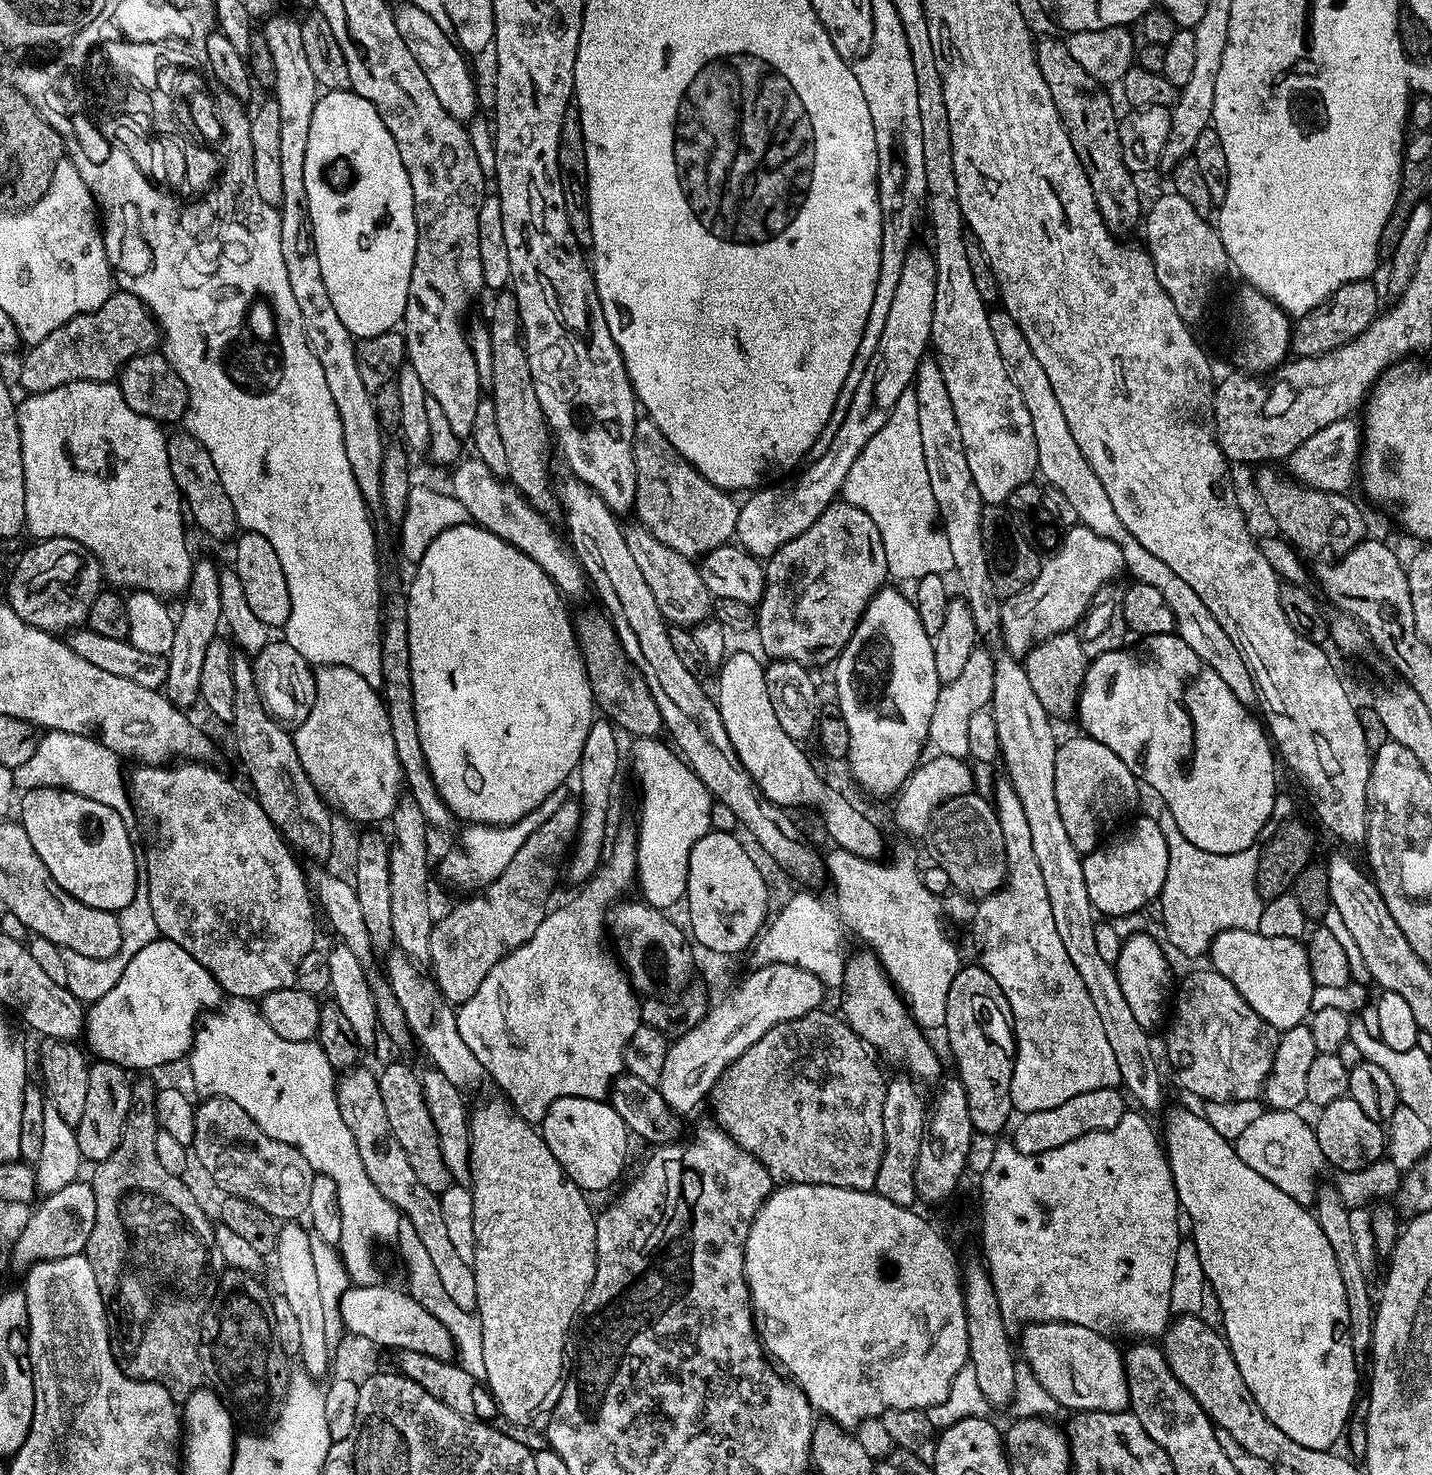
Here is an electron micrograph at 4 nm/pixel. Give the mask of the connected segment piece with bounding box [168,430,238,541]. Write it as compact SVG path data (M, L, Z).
M177 430L168 436L168 457L170 458L170 474L174 474L174 482L178 486L187 515L205 532L216 540L231 541L237 535L238 525L234 506L226 494L226 486L222 486L222 478L218 478L218 470L210 454L206 454L206 446L198 442L191 434Z

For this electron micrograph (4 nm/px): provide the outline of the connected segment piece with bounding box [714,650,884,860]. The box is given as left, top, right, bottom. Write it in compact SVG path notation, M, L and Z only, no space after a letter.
M729 651L718 668L720 685L714 699L722 714L722 726L730 734L730 746L738 754L742 766L760 787L760 793L780 808L813 808L824 819L824 828L836 848L842 848L867 860L880 860L884 852L884 836L880 828L860 808L855 808L836 788L820 777L812 760L797 741L791 740L774 718L770 694L766 690L765 665L755 651Z

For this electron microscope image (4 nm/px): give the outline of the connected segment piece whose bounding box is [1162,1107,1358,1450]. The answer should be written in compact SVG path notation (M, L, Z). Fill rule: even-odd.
M1172 1108L1167 1109L1169 1120L1168 1129L1162 1132L1162 1143L1166 1149L1168 1157L1168 1165L1172 1171L1174 1178L1174 1186L1176 1193L1180 1199L1180 1206L1185 1217L1192 1219L1192 1234L1190 1240L1197 1244L1198 1256L1202 1262L1202 1270L1205 1272L1207 1287L1210 1289L1211 1295L1216 1295L1216 1300L1220 1303L1220 1316L1224 1319L1224 1328L1222 1327L1222 1335L1228 1341L1228 1349L1234 1354L1234 1362L1238 1362L1238 1370L1242 1370L1242 1378L1246 1382L1246 1386L1250 1386L1250 1394L1254 1394L1254 1402L1258 1402L1258 1406L1262 1410L1262 1414L1266 1414L1266 1418L1270 1418L1270 1422L1274 1422L1274 1426L1278 1426L1278 1430L1282 1430L1282 1434L1286 1434L1286 1438L1294 1438L1294 1442L1299 1442L1301 1446L1310 1446L1310 1450L1328 1450L1333 1447L1332 1444L1336 1439L1345 1435L1348 1427L1349 1416L1352 1413L1353 1405L1358 1400L1356 1395L1356 1371L1358 1365L1354 1358L1354 1350L1352 1349L1352 1338L1348 1335L1348 1307L1346 1306L1346 1289L1342 1282L1342 1277L1338 1270L1338 1261L1334 1256L1334 1250L1331 1249L1330 1242L1327 1241L1326 1234L1323 1233L1322 1226L1316 1220L1315 1215L1305 1205L1294 1202L1294 1198L1290 1198L1290 1194L1282 1194L1282 1190L1278 1190L1278 1186L1274 1186L1274 1182L1270 1182L1266 1178L1262 1178L1256 1172L1248 1171L1246 1162L1242 1162L1242 1158L1238 1158L1235 1143L1226 1138L1222 1138L1222 1134L1218 1134L1218 1130L1214 1130L1214 1126L1210 1126L1210 1122L1199 1111L1191 1112L1188 1108Z

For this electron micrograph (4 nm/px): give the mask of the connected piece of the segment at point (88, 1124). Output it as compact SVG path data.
M96 1060L89 1067L90 1087L86 1089L86 1111L82 1114L82 1122L74 1125L78 1150L85 1161L99 1162L114 1154L132 1105L133 1081L128 1080L128 1076L125 1069L105 1060Z

